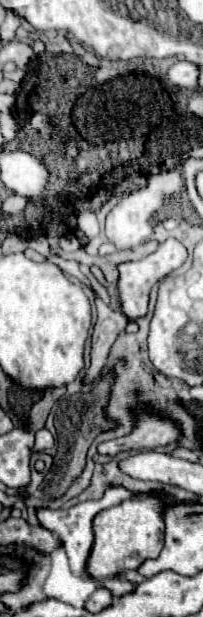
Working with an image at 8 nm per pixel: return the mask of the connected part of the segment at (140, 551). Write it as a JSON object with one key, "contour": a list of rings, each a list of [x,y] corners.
{"contour":[[[141,498],[141,500],[123,500],[117,506],[111,506],[99,512],[93,520],[95,528],[95,548],[91,550],[91,560],[87,570],[95,578],[119,576],[127,570],[137,570],[145,560],[157,558],[163,548],[163,514],[167,504],[159,498]]]}

